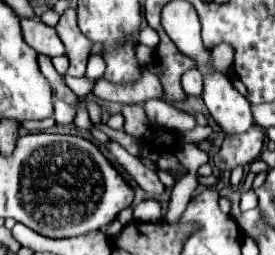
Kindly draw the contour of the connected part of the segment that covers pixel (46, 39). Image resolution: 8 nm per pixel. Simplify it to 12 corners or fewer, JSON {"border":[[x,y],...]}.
{"border":[[38,17],[20,19],[24,41],[42,55],[64,55],[56,31]]}

